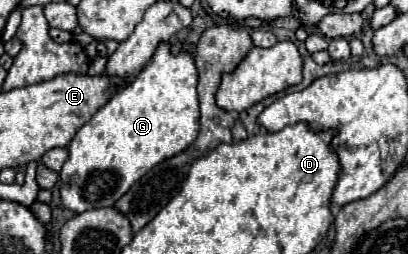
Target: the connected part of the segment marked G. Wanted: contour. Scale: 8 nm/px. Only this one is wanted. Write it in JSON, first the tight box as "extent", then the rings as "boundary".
{"extent":[59,43,199,213],"boundary":[[[161,43],[153,59],[143,67],[143,71],[127,87],[117,91],[115,97],[111,97],[111,101],[103,105],[91,117],[91,121],[87,121],[71,139],[67,147],[69,159],[59,171],[59,181],[61,181],[59,191],[65,209],[73,213],[83,213],[87,209],[111,207],[149,169],[187,149],[199,133],[199,101],[195,87],[197,87],[197,69],[193,57],[189,53],[171,55],[169,43]]]}

